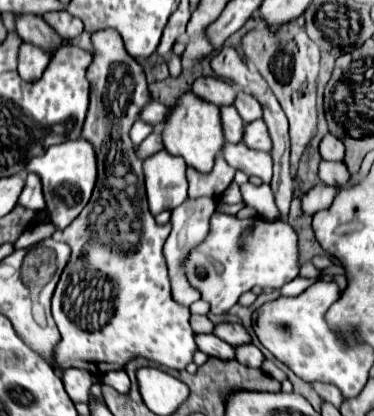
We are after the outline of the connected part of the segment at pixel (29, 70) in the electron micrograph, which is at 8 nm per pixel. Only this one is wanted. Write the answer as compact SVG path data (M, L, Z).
M22 44L20 58L18 58L18 74L26 82L36 82L36 80L40 80L48 62L50 62L48 52L44 52L32 44Z

